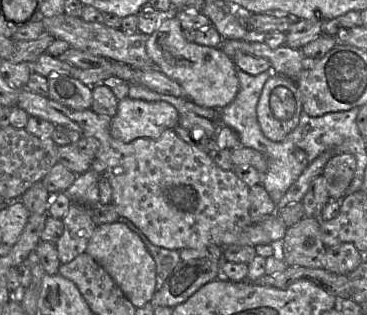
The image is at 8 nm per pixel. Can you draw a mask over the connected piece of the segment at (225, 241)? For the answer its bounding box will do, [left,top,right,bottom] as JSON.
[17,89,253,250]

